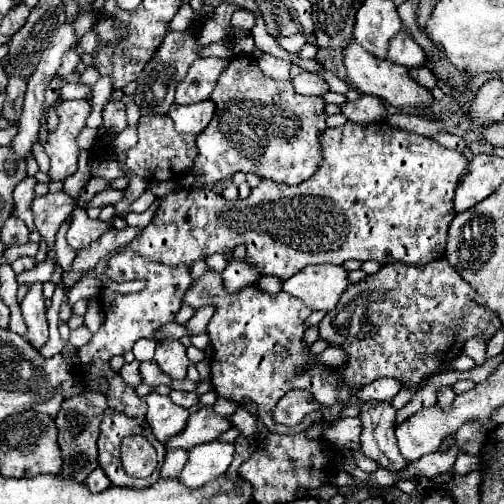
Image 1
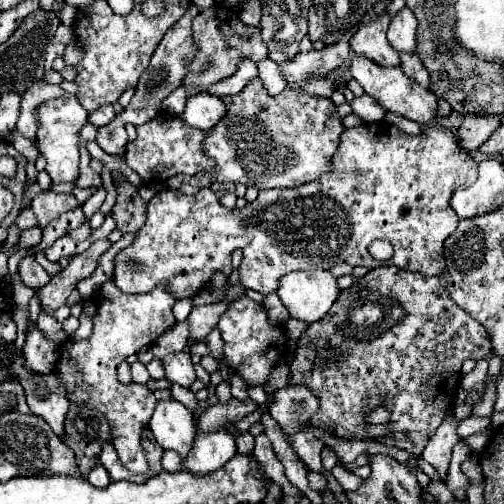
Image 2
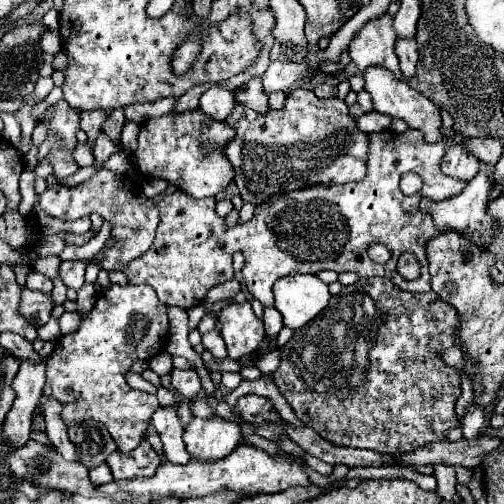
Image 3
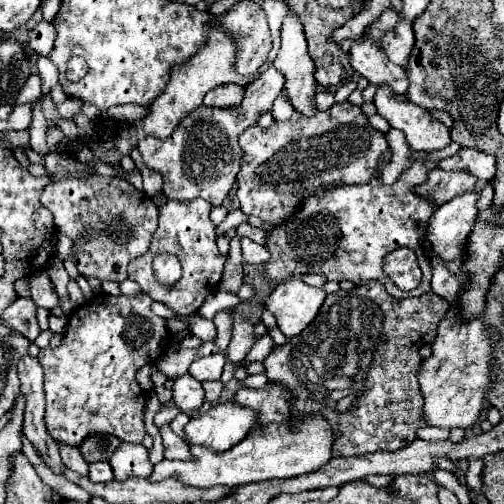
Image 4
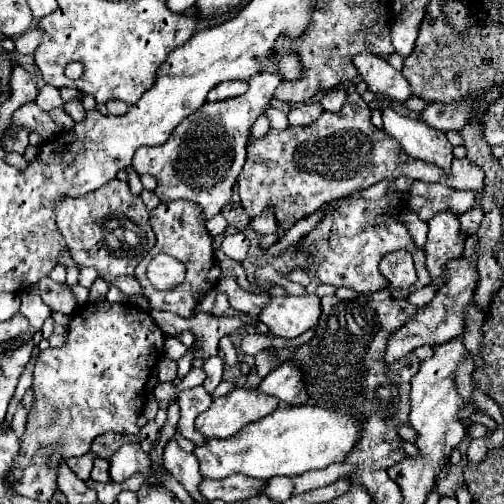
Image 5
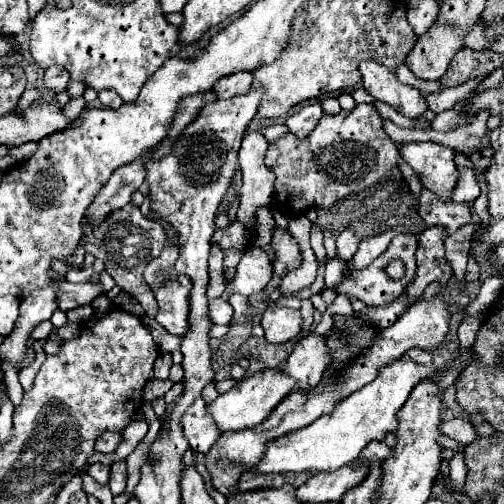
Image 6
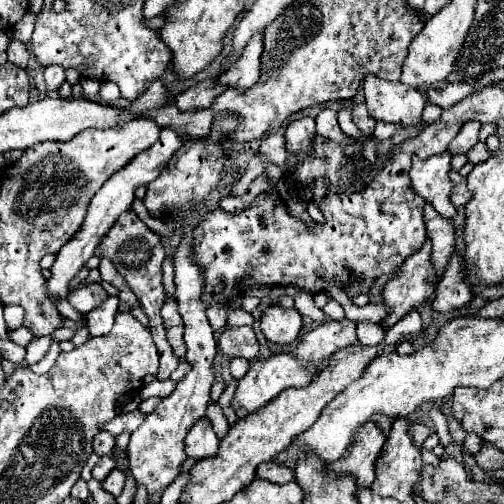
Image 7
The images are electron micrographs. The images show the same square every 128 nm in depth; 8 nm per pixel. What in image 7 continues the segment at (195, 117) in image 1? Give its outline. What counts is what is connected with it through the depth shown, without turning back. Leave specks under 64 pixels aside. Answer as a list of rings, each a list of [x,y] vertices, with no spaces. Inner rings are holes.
[[[252,36],[252,40],[246,44],[244,52],[238,56],[236,64],[228,66],[224,72],[220,72],[218,76],[218,84],[226,84],[228,88],[250,88],[252,84],[256,84],[258,76],[260,76],[260,54],[262,54],[262,36]]]

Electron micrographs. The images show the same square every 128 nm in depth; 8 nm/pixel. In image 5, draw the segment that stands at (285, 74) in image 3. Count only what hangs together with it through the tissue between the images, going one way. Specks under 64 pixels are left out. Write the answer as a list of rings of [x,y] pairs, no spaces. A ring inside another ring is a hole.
[[[260,72],[252,76],[246,94],[220,102],[206,102],[192,116],[180,122],[162,146],[140,148],[134,154],[132,168],[140,176],[150,174],[156,178],[158,186],[154,194],[160,198],[160,202],[190,200],[202,208],[204,222],[210,220],[230,202],[232,186],[246,162],[250,128],[268,108],[268,102],[272,100],[272,94],[280,82],[280,76]]]

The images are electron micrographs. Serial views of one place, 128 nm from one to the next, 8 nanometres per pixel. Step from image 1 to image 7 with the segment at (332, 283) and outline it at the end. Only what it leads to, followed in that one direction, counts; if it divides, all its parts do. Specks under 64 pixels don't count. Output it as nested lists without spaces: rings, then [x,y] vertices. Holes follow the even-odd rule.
[[[268,306],[260,318],[260,330],[266,340],[274,344],[290,344],[302,328],[302,316],[296,310],[282,306]]]

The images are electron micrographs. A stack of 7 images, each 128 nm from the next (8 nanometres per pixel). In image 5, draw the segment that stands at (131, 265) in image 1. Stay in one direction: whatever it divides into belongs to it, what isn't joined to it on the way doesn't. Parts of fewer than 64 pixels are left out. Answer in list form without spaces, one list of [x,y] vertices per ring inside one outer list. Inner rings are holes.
[[[84,304],[74,312],[68,326],[68,338],[62,348],[46,348],[40,352],[34,366],[34,404],[32,416],[28,416],[26,432],[20,438],[20,456],[8,472],[8,484],[14,494],[48,502],[58,490],[56,468],[74,456],[90,452],[92,440],[104,432],[136,434],[136,420],[142,414],[146,402],[146,382],[154,366],[164,356],[164,334],[154,324],[150,314],[130,304]]]

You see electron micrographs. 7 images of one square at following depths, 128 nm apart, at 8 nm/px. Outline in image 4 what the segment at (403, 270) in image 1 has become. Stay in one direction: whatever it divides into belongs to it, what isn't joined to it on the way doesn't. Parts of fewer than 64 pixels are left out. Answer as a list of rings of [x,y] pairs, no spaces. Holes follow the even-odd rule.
[[[366,282],[362,286],[354,286],[348,292],[346,290],[338,290],[338,292],[326,296],[318,316],[314,318],[314,322],[302,334],[298,334],[294,338],[288,338],[288,342],[282,344],[282,346],[272,348],[272,352],[262,360],[264,372],[266,372],[268,380],[282,382],[284,386],[294,390],[296,398],[294,398],[294,404],[292,404],[292,418],[304,418],[304,416],[308,416],[312,412],[318,412],[318,414],[322,414],[330,422],[330,426],[334,430],[334,454],[336,456],[360,456],[360,454],[368,454],[368,452],[376,452],[376,450],[400,450],[400,448],[408,446],[412,440],[416,440],[416,430],[418,428],[426,426],[426,422],[422,420],[424,400],[420,398],[422,394],[420,394],[420,388],[416,384],[416,372],[418,372],[418,368],[422,364],[422,358],[420,358],[418,350],[420,350],[420,346],[434,342],[436,328],[438,328],[440,320],[446,316],[448,308],[450,308],[450,304],[444,298],[436,296],[434,292],[428,292],[424,296],[420,296],[420,298],[396,300],[396,298],[392,298],[386,292],[384,284],[380,284],[380,282]]]

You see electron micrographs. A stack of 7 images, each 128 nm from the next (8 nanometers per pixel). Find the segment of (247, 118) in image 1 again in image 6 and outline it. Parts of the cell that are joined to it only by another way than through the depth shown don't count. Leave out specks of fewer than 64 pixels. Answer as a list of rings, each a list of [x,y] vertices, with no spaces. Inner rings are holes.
[[[358,104],[352,112],[322,116],[318,126],[304,140],[286,134],[272,142],[266,164],[276,172],[276,206],[288,216],[298,216],[308,208],[328,208],[334,202],[370,188],[396,170],[398,152],[382,128],[384,120],[372,104]],[[460,168],[458,170],[458,184],[452,194],[452,202],[474,202],[480,194],[480,186],[476,182],[472,168]]]

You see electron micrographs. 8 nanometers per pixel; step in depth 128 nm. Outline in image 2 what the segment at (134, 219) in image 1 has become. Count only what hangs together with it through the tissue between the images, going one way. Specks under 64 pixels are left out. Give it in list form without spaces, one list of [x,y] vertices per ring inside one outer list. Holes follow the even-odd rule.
[[[134,234],[123,235],[122,238],[115,242],[100,258],[98,266],[92,273],[92,276],[80,281],[80,282],[96,282],[98,289],[100,286],[108,280],[112,279],[114,271],[114,257],[121,250],[128,247],[136,236]]]

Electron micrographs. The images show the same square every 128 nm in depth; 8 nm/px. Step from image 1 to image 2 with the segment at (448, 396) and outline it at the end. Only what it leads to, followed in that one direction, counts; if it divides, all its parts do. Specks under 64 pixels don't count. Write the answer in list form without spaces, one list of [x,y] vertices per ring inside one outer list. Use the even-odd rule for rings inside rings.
[[[450,410],[450,418],[444,420],[438,428],[438,432],[430,438],[430,442],[426,444],[422,458],[432,464],[438,472],[438,476],[444,480],[444,476],[448,474],[448,464],[450,464],[450,454],[452,454],[452,446],[460,440],[456,436],[456,426],[458,420],[454,416],[454,412]]]

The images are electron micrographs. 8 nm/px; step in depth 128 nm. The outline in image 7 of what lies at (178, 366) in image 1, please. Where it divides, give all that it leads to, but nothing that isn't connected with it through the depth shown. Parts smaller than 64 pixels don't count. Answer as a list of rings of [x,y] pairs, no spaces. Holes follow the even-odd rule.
[[[202,418],[186,434],[184,452],[186,452],[188,458],[202,460],[202,458],[208,458],[208,456],[216,456],[216,448],[218,448],[218,436],[214,434],[210,422],[206,418]]]

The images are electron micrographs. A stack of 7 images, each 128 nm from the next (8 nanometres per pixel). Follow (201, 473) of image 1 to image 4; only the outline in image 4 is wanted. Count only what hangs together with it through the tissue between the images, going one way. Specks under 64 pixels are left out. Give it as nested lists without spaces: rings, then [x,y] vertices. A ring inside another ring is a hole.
[[[230,400],[212,406],[198,418],[190,418],[184,430],[190,438],[190,444],[200,444],[216,452],[224,452],[244,440],[254,424],[256,412],[250,408],[240,408],[240,404]]]

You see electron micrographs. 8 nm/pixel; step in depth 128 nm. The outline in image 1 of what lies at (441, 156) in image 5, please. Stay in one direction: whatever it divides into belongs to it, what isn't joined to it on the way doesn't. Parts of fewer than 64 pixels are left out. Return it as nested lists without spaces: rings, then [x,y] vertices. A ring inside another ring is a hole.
[[[350,40],[348,48],[344,52],[346,52],[344,66],[348,70],[348,78],[350,78],[352,86],[356,86],[362,94],[374,94],[374,96],[382,98],[386,104],[392,104],[400,110],[432,106],[434,98],[432,98],[430,90],[422,88],[420,84],[414,84],[414,80],[408,76],[408,68],[404,68],[400,64],[392,64],[388,60],[378,60],[376,56],[368,54],[364,48],[360,48],[360,44],[356,44],[354,40]]]

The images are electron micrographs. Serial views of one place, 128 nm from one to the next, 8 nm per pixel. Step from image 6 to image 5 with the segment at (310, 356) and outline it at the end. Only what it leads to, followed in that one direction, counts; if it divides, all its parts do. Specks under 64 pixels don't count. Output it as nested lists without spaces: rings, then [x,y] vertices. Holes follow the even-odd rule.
[[[282,364],[280,368],[272,370],[262,384],[258,386],[258,390],[262,394],[270,394],[270,396],[278,396],[282,404],[288,406],[298,406],[298,404],[306,404],[308,400],[308,392],[304,392],[304,384],[300,384],[302,374],[294,364]]]

